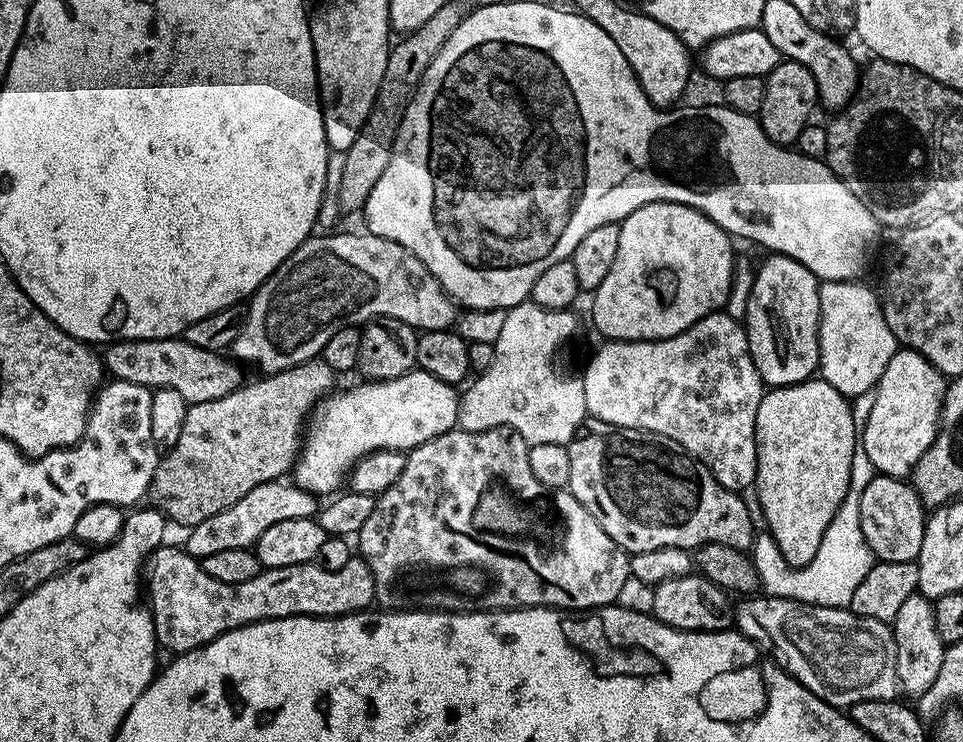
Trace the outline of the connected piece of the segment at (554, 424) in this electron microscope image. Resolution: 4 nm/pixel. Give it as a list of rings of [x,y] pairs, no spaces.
[[[525,302],[516,304],[503,313],[500,333],[494,336],[494,362],[490,370],[475,377],[473,388],[465,387],[460,396],[460,409],[456,423],[461,432],[481,432],[487,428],[512,428],[529,446],[538,442],[558,442],[568,444],[575,438],[578,426],[588,416],[586,390],[579,375],[563,376],[556,369],[556,351],[576,332],[575,311],[559,308],[546,310],[542,306]]]

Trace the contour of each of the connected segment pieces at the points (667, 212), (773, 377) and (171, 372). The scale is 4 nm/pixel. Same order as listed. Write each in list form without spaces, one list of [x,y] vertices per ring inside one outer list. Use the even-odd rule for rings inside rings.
[[[654,202],[634,210],[619,223],[618,255],[592,300],[592,320],[598,331],[613,340],[665,340],[682,334],[702,318],[725,307],[732,292],[732,244],[729,236],[706,214],[674,202]]]
[[[765,255],[752,289],[748,292],[748,313],[742,316],[742,323],[748,333],[748,349],[754,366],[765,385],[773,388],[801,384],[817,375],[820,367],[820,286],[821,281],[802,262],[794,262],[789,256]]]
[[[183,338],[171,340],[118,340],[103,349],[102,359],[109,377],[122,382],[134,382],[150,389],[169,388],[178,390],[188,404],[210,402],[222,398],[240,387],[241,365],[235,359],[227,358],[218,352],[198,350]]]

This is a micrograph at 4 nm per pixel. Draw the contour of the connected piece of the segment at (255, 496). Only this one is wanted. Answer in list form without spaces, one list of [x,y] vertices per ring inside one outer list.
[[[271,480],[269,484],[259,484],[246,494],[246,498],[238,498],[234,506],[206,518],[202,522],[191,525],[186,543],[186,551],[191,556],[203,558],[210,554],[218,554],[218,550],[234,550],[235,548],[252,548],[274,522],[286,522],[290,518],[313,519],[318,512],[317,493],[302,490],[295,482]]]

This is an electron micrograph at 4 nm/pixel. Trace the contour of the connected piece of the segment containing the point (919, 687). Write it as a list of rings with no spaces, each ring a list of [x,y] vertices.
[[[919,592],[910,594],[906,602],[898,609],[898,614],[890,621],[894,646],[896,647],[896,677],[900,683],[900,692],[908,698],[919,698],[930,689],[942,667],[945,644],[938,638],[934,626],[933,601],[927,600]]]

